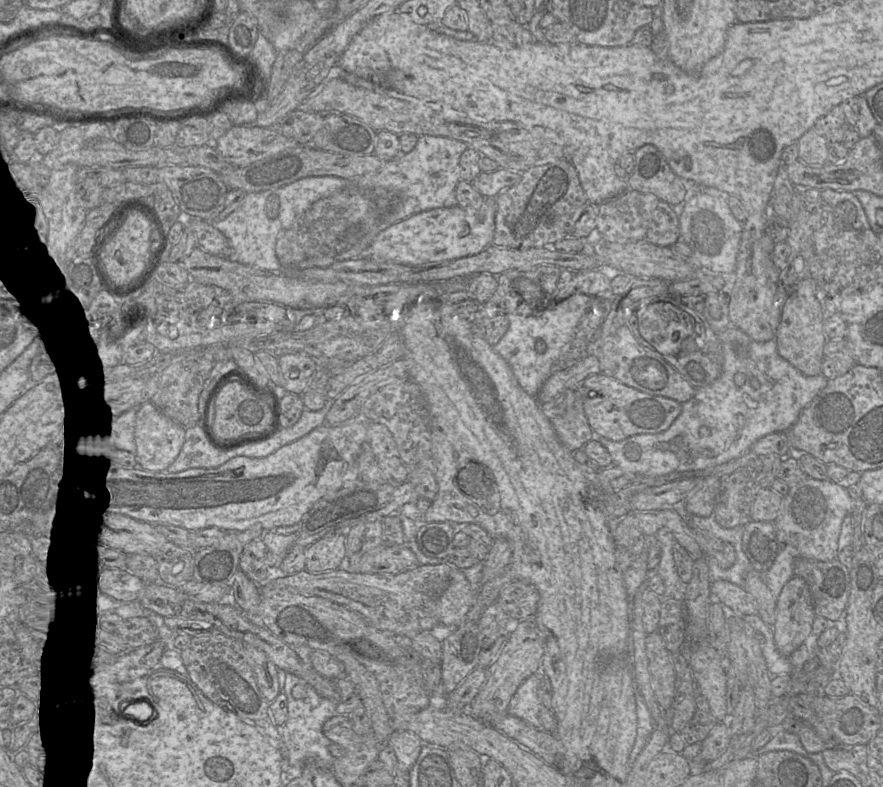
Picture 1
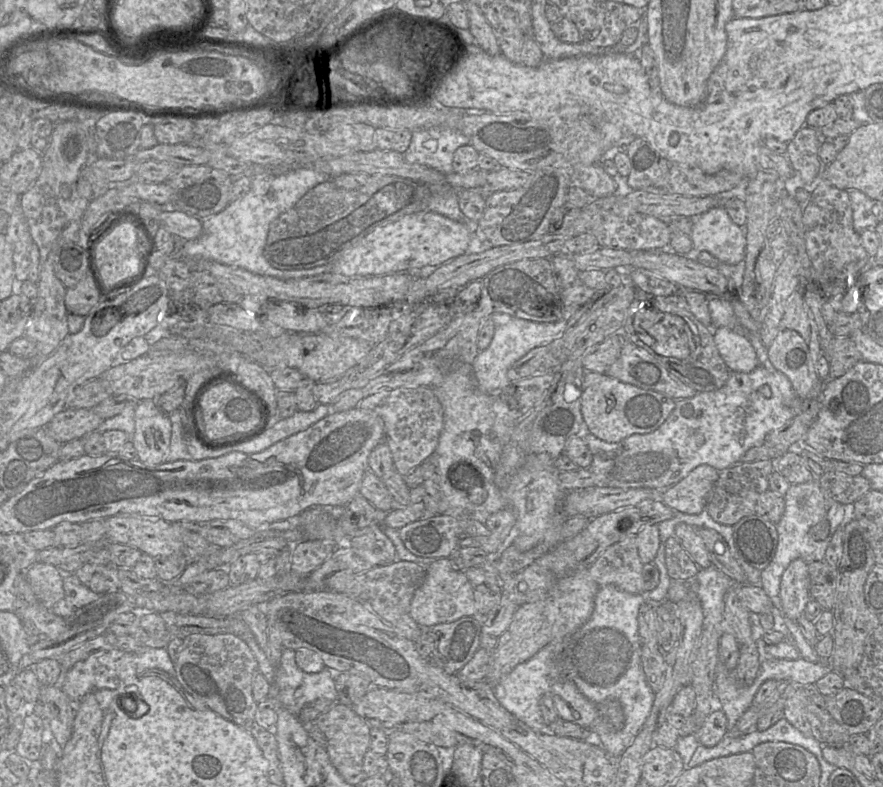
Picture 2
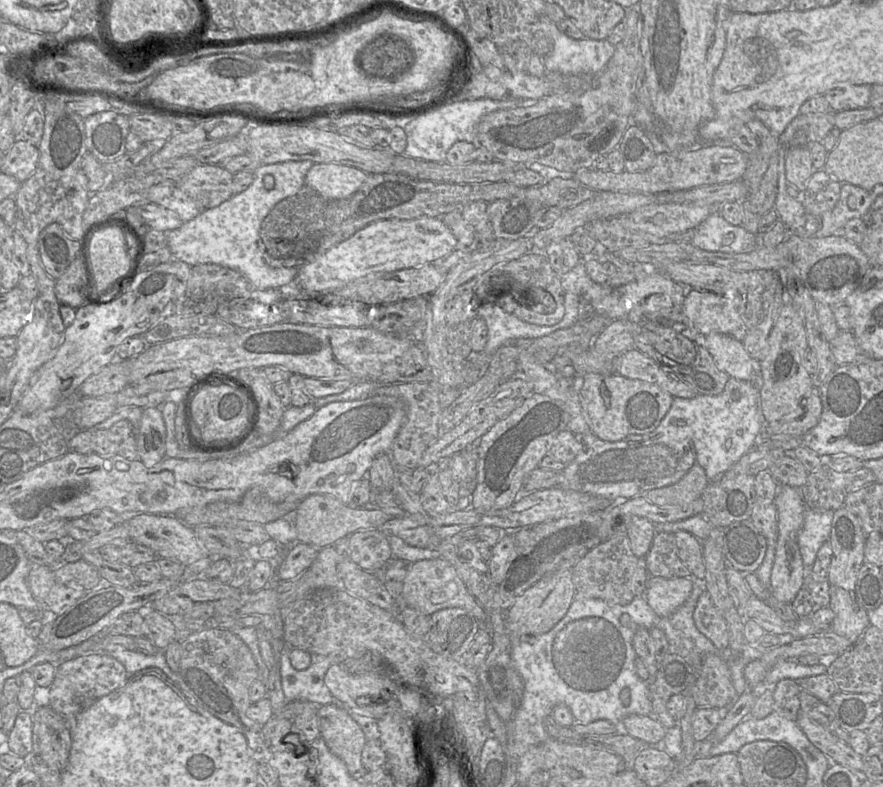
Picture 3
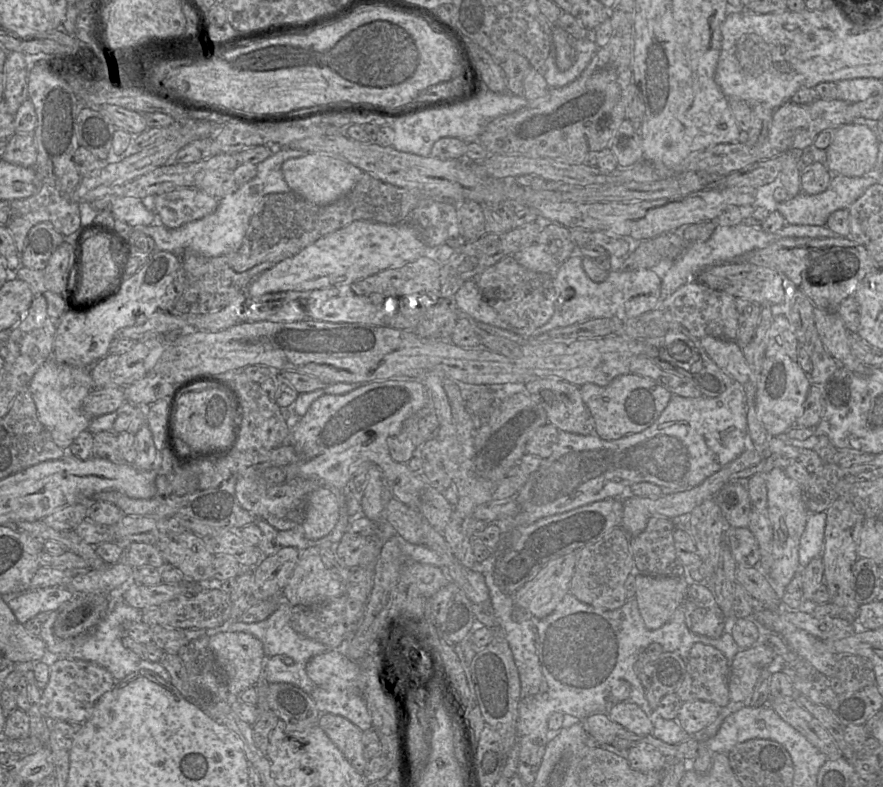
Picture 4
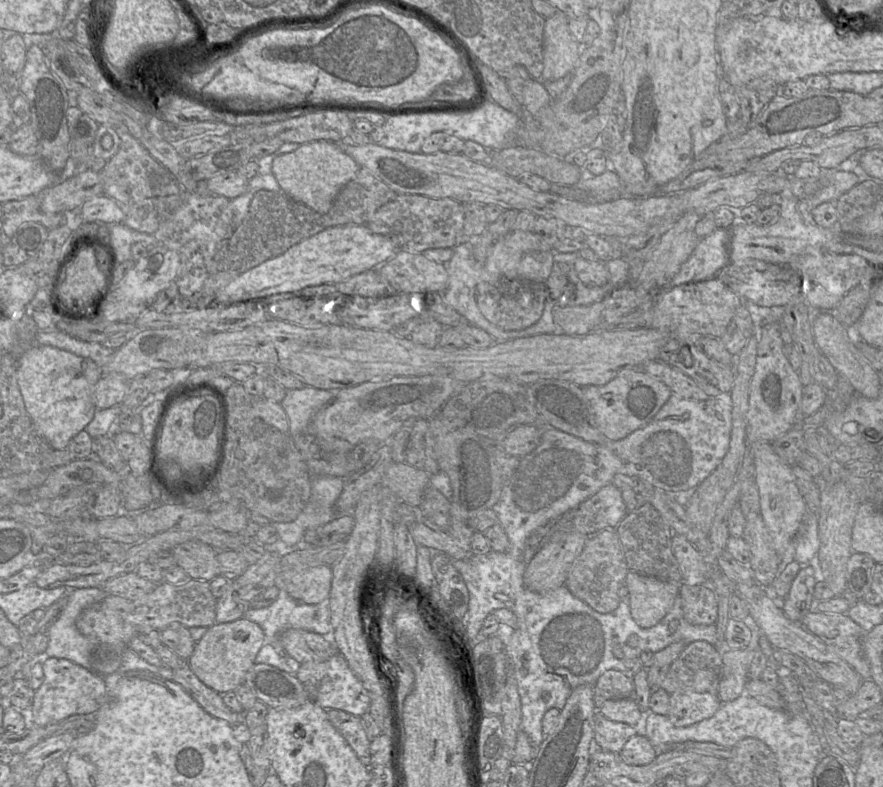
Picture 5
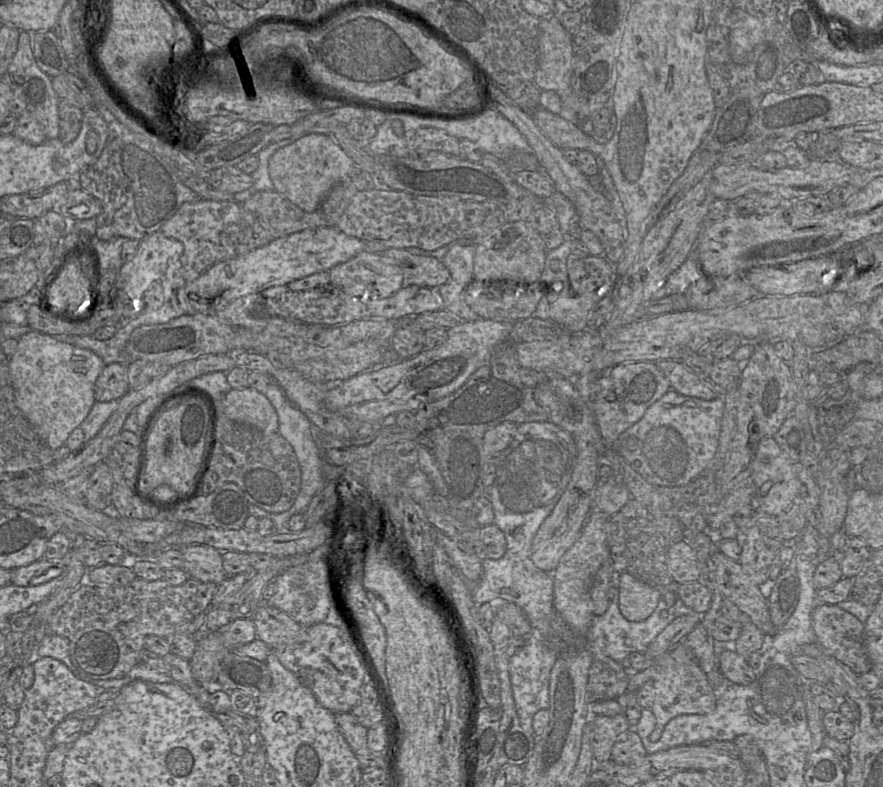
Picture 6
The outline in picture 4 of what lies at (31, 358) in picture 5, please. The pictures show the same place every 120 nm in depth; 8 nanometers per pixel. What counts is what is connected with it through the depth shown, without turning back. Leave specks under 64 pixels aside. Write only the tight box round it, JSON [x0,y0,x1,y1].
[28,359,94,449]

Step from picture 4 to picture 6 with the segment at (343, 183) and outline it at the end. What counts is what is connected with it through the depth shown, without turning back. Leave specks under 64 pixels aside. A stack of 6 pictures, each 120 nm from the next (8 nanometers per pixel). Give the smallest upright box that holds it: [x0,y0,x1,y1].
[269,133,354,210]

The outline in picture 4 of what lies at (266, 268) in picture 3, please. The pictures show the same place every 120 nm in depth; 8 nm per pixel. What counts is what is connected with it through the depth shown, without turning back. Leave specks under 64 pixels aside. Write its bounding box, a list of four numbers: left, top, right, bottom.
[133,147,306,258]

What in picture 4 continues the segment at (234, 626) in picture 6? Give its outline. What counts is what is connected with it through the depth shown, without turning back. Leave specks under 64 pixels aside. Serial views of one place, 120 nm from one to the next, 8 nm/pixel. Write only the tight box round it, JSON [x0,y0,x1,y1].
[209,632,265,697]

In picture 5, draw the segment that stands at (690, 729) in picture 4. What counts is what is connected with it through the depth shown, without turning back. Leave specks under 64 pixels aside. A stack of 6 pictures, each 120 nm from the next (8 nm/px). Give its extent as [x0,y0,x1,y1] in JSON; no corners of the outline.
[668,692,720,727]

